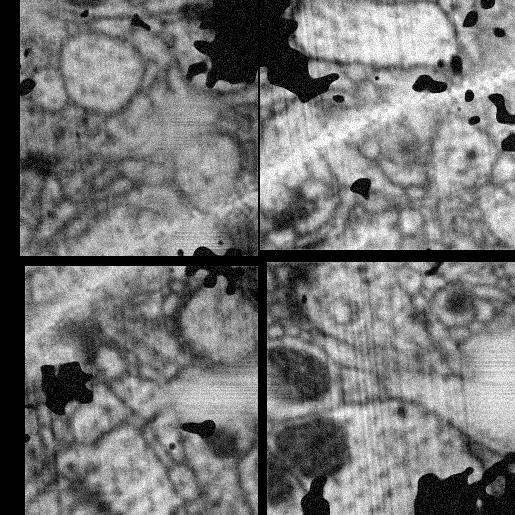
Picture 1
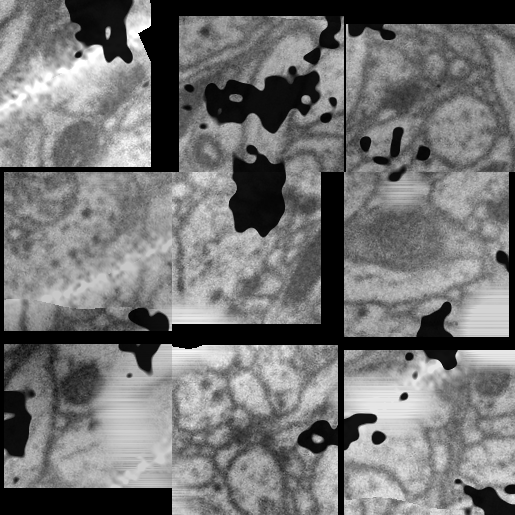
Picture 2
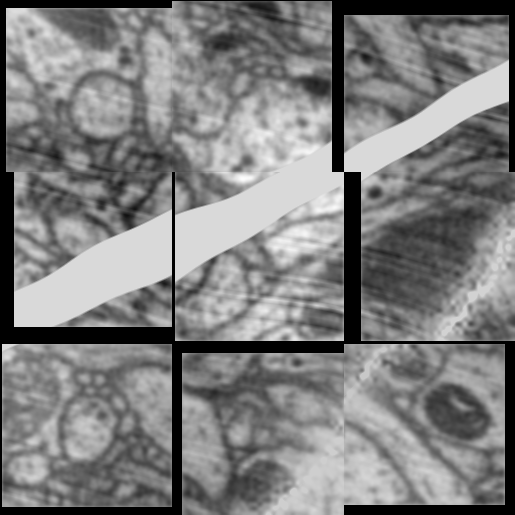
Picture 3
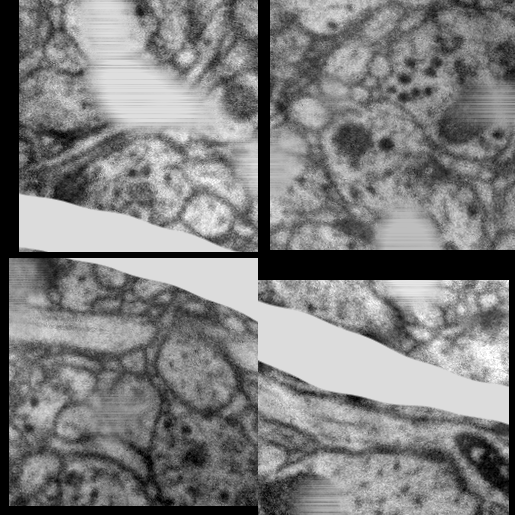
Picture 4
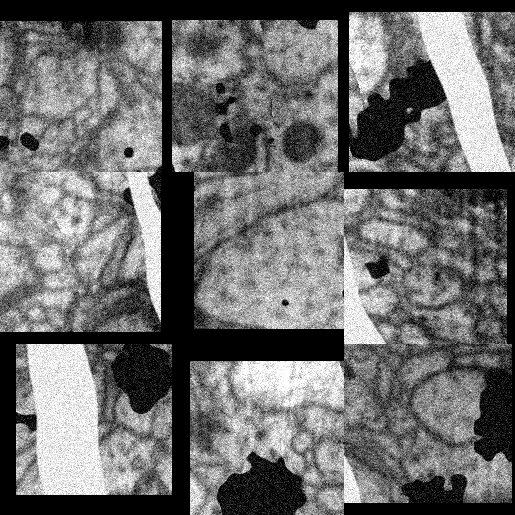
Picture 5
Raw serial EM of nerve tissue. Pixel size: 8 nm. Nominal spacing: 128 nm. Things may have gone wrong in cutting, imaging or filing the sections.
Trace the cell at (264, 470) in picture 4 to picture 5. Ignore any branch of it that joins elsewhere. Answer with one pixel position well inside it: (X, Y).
(207, 47)

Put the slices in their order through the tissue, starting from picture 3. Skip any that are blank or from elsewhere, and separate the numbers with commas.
3, 2, 1, 5, 4

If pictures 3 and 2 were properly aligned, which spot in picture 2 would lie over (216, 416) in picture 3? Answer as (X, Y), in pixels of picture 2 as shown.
(41, 469)

